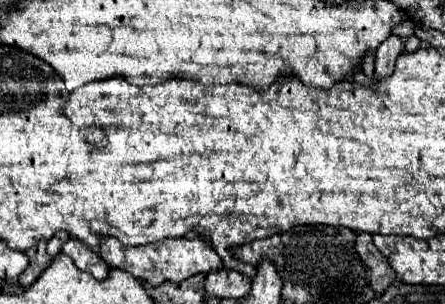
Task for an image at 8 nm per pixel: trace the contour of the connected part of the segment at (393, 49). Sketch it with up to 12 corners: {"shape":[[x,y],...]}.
{"shape":[[390,37],[376,49],[376,79],[392,75],[404,41]]}

